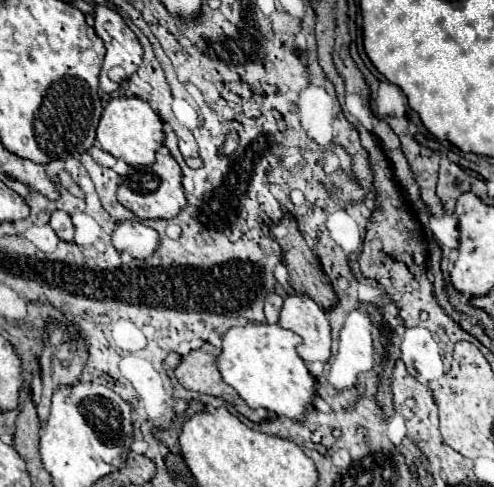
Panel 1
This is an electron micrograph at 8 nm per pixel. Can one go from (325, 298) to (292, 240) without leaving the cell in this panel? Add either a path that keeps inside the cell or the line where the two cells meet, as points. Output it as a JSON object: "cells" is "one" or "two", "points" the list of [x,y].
{"cells":"one","points":[[314,291],[298,249]]}

